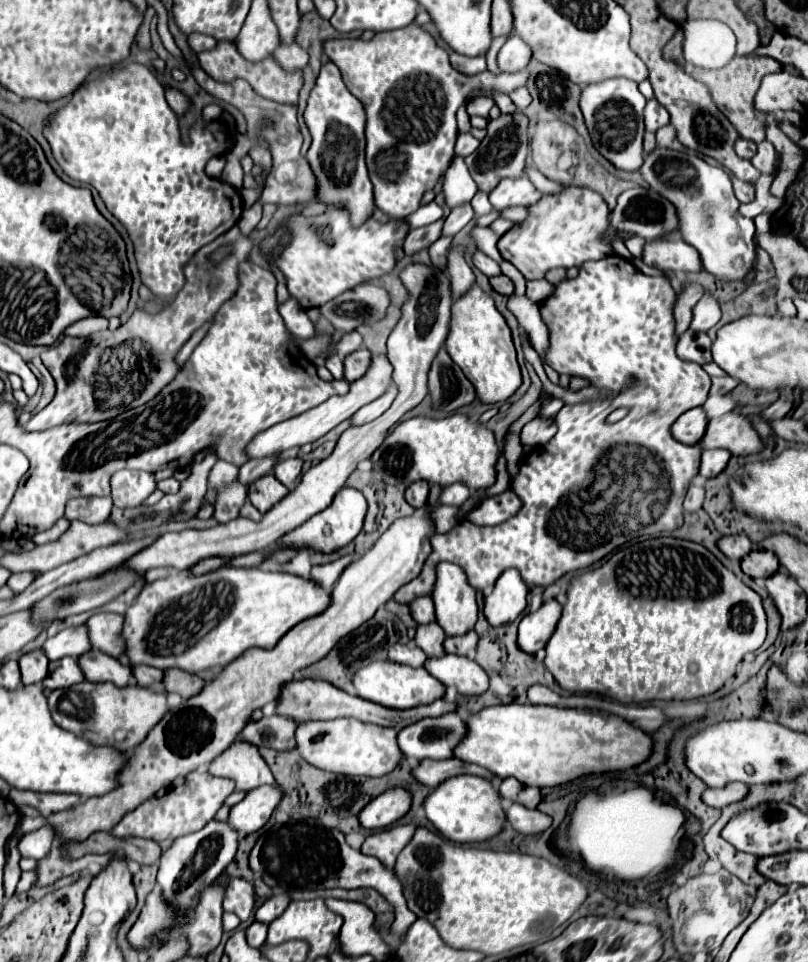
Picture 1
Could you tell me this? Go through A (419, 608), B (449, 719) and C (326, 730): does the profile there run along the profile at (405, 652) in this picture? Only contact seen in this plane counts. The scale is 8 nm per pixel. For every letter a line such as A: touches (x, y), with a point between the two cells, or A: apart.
A: apart
B: apart
C: apart

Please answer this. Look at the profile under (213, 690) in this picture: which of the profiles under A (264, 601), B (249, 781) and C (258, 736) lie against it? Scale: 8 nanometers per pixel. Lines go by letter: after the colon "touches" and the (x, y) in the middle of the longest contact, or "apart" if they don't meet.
A: touches (281, 637)
B: touches (220, 754)
C: touches (242, 728)

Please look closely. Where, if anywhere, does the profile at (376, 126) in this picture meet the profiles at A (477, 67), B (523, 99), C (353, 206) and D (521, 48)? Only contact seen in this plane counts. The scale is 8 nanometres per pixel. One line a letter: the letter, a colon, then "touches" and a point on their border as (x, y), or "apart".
A: touches (459, 70)
B: touches (516, 88)
C: touches (364, 126)
D: touches (513, 72)

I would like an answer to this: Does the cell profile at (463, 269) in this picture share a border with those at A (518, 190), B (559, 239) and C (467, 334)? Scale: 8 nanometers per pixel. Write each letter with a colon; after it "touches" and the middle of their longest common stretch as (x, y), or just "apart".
A: apart
B: apart
C: touches (463, 294)

